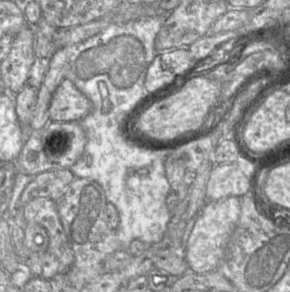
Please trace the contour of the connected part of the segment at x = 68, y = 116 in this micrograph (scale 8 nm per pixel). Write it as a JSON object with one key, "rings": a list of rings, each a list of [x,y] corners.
{"rings":[[[65,78],[53,94],[49,107],[54,122],[80,121],[93,109],[93,104],[74,83]]]}

